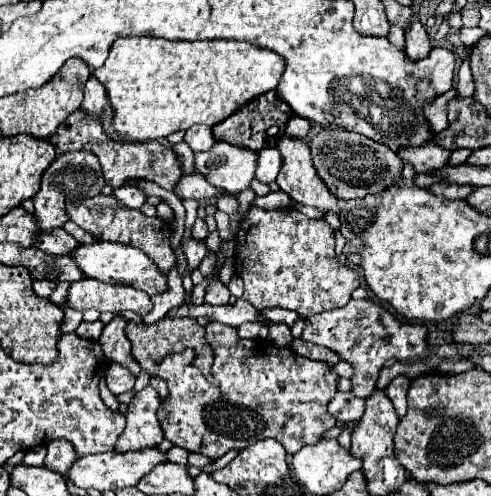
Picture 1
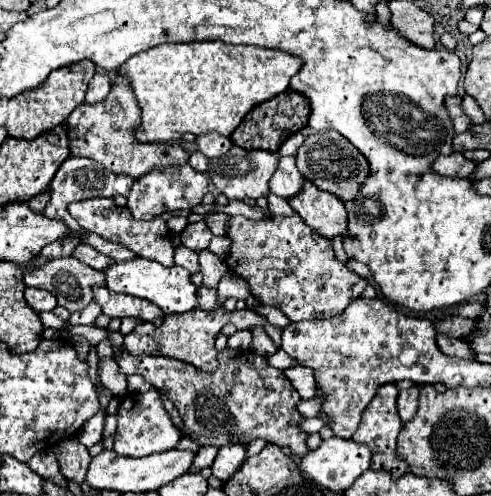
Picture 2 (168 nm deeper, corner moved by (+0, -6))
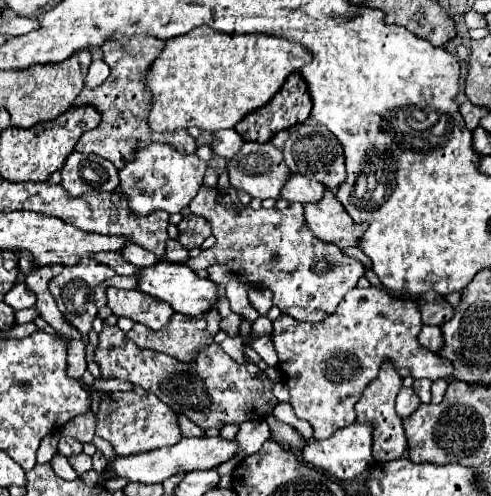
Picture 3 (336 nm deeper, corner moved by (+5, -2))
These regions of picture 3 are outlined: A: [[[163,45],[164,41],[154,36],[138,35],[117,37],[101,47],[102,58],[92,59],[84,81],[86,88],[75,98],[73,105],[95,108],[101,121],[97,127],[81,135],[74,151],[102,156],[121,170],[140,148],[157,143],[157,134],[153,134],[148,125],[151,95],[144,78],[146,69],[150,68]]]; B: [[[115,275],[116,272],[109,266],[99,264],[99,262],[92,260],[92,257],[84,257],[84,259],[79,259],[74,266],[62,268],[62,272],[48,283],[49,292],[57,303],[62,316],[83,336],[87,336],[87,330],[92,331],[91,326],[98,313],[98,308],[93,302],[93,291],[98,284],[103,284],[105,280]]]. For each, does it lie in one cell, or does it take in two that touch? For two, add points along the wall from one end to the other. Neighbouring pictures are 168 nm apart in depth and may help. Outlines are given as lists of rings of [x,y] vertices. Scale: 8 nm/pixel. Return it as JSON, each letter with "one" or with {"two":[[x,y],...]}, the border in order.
{"A":{"two":[[100,58],[109,68],[108,76],[96,87],[86,87]]},"B":"one"}

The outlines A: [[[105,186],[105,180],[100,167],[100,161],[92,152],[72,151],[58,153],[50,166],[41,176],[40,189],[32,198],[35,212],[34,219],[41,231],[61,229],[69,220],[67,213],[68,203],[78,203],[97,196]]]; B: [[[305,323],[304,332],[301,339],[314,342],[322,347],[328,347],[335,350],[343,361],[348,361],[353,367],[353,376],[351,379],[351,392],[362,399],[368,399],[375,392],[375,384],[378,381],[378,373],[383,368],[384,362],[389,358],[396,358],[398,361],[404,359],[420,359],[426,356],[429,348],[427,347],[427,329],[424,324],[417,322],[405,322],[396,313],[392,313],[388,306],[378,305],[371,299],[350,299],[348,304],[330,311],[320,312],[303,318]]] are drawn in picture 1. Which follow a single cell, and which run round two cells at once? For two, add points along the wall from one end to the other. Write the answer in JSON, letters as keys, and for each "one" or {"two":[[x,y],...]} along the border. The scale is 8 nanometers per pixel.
{"A":"one","B":"one"}

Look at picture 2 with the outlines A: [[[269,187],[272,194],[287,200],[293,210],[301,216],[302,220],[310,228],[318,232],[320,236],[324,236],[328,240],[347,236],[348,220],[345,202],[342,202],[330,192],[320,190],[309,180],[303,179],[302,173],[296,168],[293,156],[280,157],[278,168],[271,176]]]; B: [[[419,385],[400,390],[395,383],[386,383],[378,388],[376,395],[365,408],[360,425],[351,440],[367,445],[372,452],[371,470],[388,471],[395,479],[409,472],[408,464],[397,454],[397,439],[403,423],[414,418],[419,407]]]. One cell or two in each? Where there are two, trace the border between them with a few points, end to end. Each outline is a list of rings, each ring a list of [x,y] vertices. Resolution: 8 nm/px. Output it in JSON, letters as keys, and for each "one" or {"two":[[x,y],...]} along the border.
{"A":{"two":[[304,179],[301,190],[287,200]]},"B":{"two":[[399,391],[396,409],[403,422]]}}

